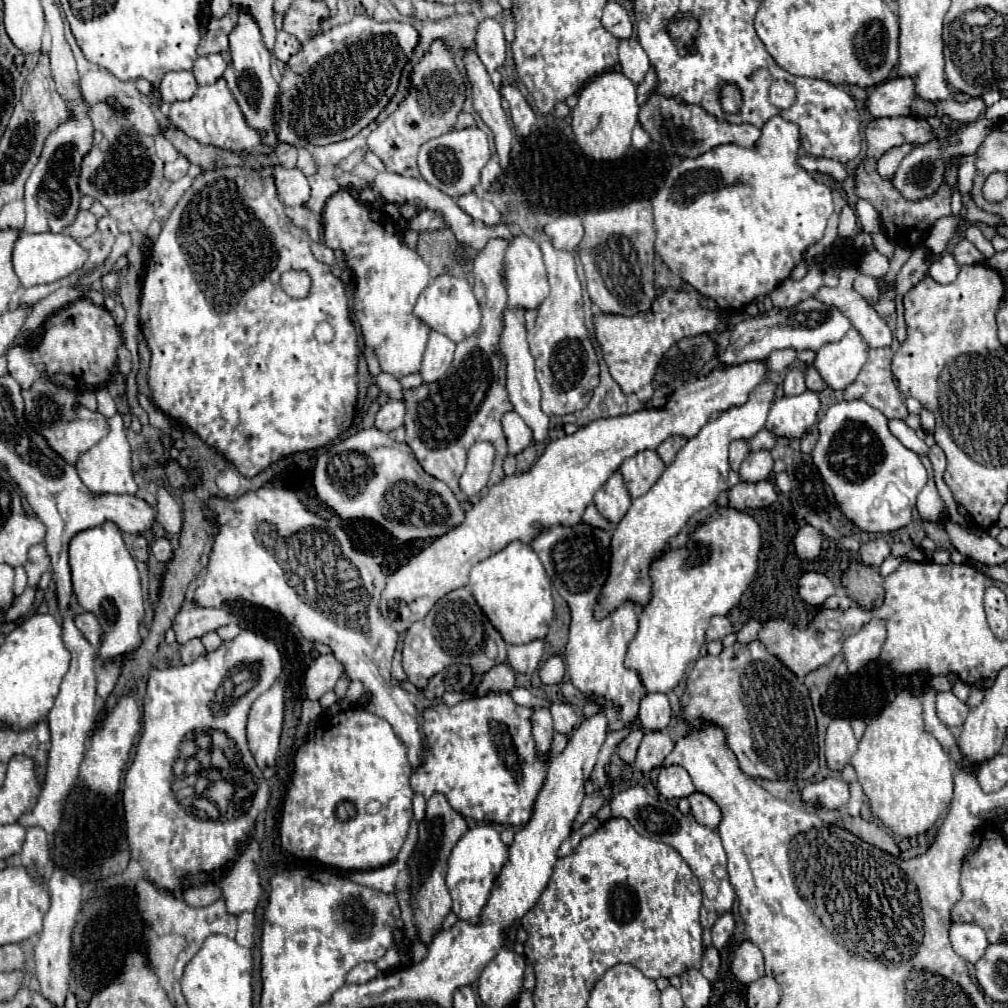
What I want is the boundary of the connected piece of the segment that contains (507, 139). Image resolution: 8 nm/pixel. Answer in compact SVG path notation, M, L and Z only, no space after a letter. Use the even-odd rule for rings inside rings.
M469 51L465 57L467 63L467 77L473 87L473 107L481 115L487 127L493 129L495 133L495 147L499 155L499 163L505 169L509 165L509 151L511 151L511 139L513 131L507 123L507 115L501 107L501 95L493 87L487 69L479 61L475 51Z

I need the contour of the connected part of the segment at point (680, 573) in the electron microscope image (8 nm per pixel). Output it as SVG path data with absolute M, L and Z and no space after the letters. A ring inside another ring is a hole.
M721 507L715 519L707 519L691 537L689 545L683 549L669 549L651 565L653 579L653 599L643 607L639 617L639 629L635 639L629 643L625 657L625 667L635 671L649 693L669 693L673 691L689 663L693 663L705 643L705 629L715 615L727 615L741 599L745 589L755 577L757 555L761 549L761 531L757 521L737 509Z

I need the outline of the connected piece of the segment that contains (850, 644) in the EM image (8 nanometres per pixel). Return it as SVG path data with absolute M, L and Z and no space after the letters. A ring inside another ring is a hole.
M879 619L867 623L859 633L847 637L843 643L843 657L849 667L849 673L857 673L859 665L875 661L879 657L883 641L885 641L885 623Z

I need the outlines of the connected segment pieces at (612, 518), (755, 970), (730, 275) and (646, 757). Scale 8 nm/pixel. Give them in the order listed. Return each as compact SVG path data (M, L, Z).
M615 471L615 475L611 475L611 479L595 493L595 507L609 523L617 525L627 513L629 505L631 495L623 483L623 477L619 471Z
M743 941L735 951L731 971L743 985L749 985L755 979L759 979L763 975L763 955L759 947L753 945L751 941Z
M771 117L763 127L761 127L761 137L753 147L741 147L741 145L719 145L705 155L697 159L685 159L679 165L675 165L667 179L665 185L659 189L659 193L653 199L653 215L655 215L655 229L657 229L657 241L655 241L655 251L661 255L665 265L679 275L683 281L693 285L699 293L707 295L713 299L723 311L741 311L745 305L749 305L755 297L771 293L781 281L785 281L793 267L803 259L803 253L807 247L815 245L827 227L827 219L833 213L833 199L831 199L831 189L823 183L817 183L805 169L799 167L797 163L797 151L799 151L799 127L795 123L789 123L781 117Z
M645 731L645 737L639 745L639 751L637 751L637 761L635 761L635 767L643 773L649 773L653 767L661 765L663 759L671 753L673 749L673 741L667 733L661 733L661 731Z

